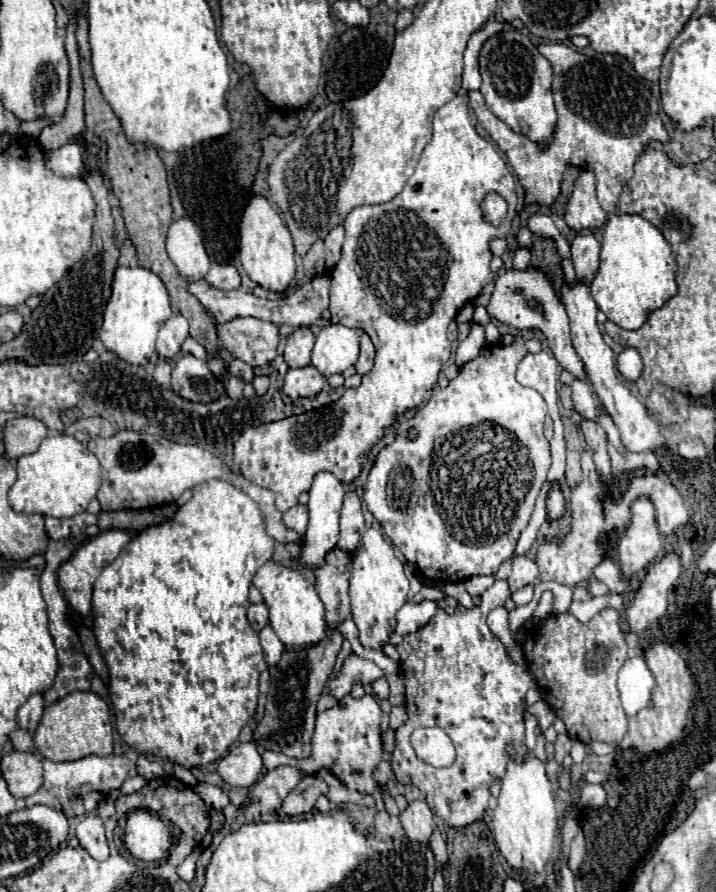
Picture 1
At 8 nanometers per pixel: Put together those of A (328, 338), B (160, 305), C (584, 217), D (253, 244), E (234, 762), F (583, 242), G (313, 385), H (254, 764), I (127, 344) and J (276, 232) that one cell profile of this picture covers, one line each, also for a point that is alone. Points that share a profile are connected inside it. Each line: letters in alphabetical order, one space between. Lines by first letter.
A
B I
C
D J
E H
F
G

